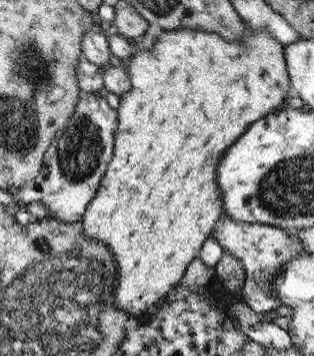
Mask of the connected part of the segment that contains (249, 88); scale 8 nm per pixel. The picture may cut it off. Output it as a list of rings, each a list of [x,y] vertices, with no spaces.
[[[244,23],[245,35],[243,39],[225,39],[219,33],[213,31],[199,31],[195,29],[162,29],[159,39],[149,47],[141,49],[131,58],[124,62],[124,67],[128,71],[130,89],[120,96],[118,113],[118,128],[115,132],[114,152],[105,177],[102,179],[100,190],[95,194],[95,198],[89,202],[87,210],[83,216],[83,233],[87,239],[97,239],[108,247],[108,250],[117,260],[117,286],[113,288],[113,303],[119,309],[127,311],[129,318],[134,321],[140,319],[151,308],[169,294],[174,287],[181,284],[183,275],[189,263],[200,256],[203,242],[209,238],[214,231],[215,222],[223,213],[223,195],[220,193],[217,183],[217,166],[219,160],[225,152],[243,135],[247,128],[257,122],[274,114],[286,105],[285,99],[288,97],[291,86],[289,73],[287,72],[285,60],[285,44],[275,39],[267,29],[251,29]]]

